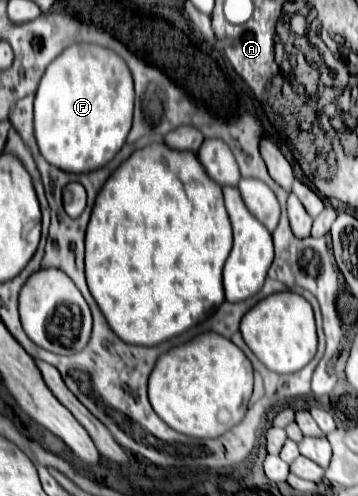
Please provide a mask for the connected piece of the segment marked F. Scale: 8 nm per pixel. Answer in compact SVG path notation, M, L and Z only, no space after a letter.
M75 43L67 47L41 77L35 97L35 137L41 155L69 173L87 173L109 163L123 147L133 119L133 79L127 63L111 49L93 43Z

